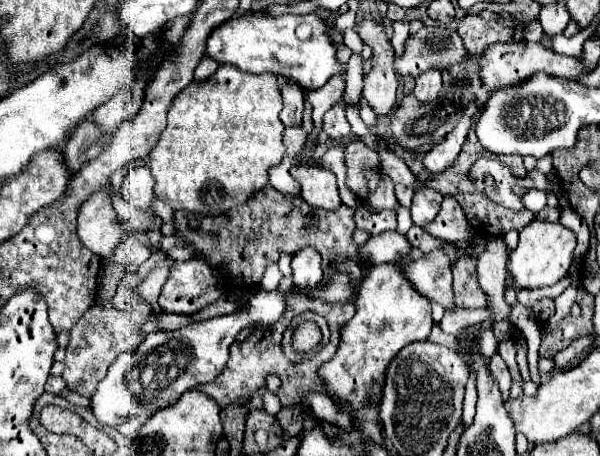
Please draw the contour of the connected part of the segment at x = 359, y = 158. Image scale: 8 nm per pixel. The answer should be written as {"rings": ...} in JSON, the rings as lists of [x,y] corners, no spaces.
{"rings":[[[351,139],[345,145],[345,163],[347,163],[347,187],[365,201],[367,197],[367,177],[365,171],[379,169],[379,155],[375,149],[369,149],[361,139]]]}

